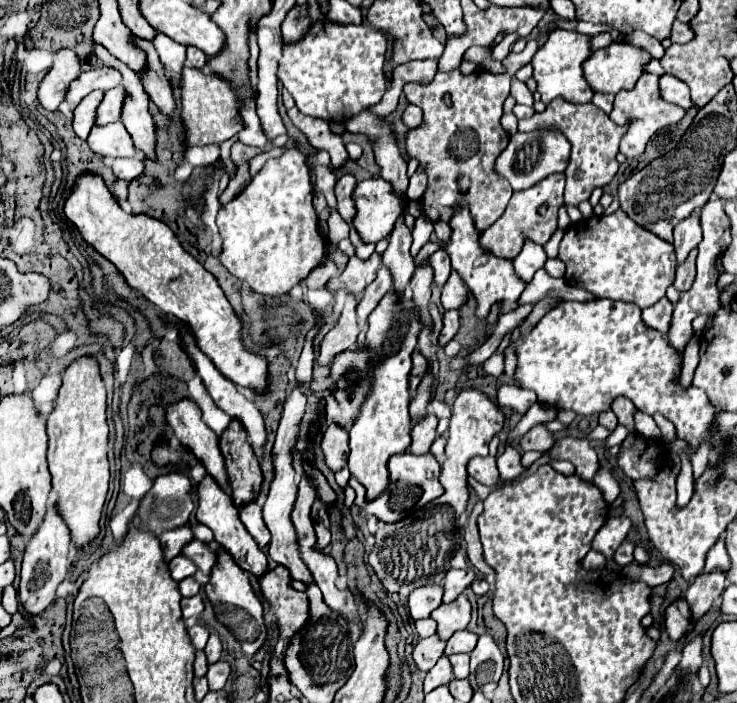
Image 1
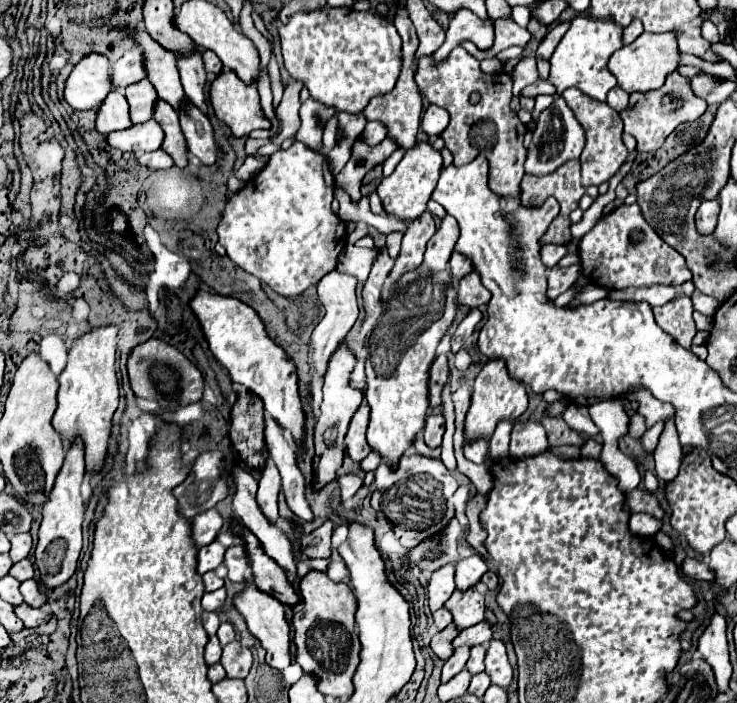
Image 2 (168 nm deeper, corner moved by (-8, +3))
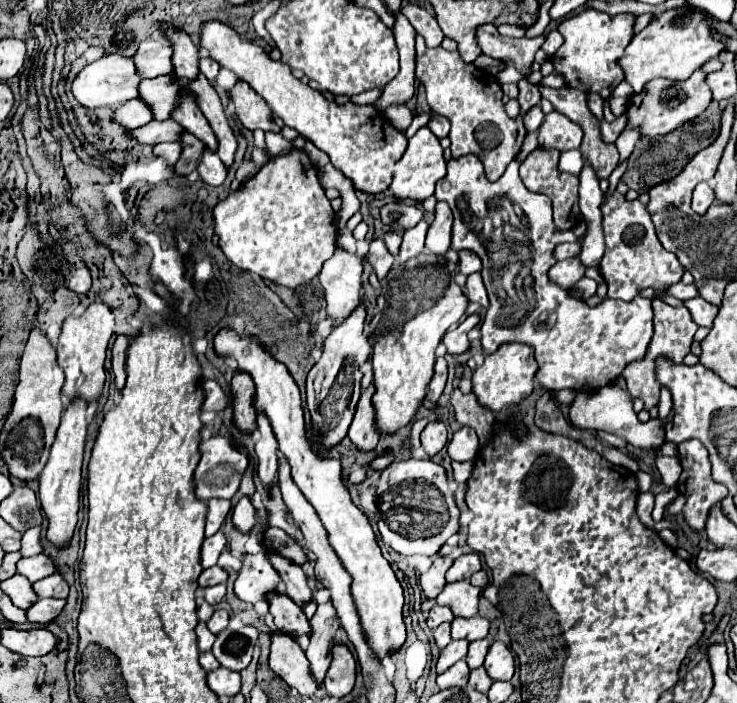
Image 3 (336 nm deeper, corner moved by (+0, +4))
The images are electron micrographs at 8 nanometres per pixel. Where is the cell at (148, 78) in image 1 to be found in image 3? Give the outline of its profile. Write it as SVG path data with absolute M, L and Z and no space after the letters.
M204 148L200 160L198 160L198 174L200 178L210 184L210 186L220 186L226 178L226 164L220 160L220 156L216 152L212 152L210 148Z

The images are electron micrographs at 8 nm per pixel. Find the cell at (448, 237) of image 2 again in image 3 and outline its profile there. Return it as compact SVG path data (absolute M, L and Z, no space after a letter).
M438 202L436 218L426 234L426 248L436 256L444 256L450 248L450 230L452 230L452 212L448 204Z

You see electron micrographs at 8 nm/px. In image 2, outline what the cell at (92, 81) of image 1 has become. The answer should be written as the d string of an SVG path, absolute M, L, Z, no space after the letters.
M140 47L130 49L124 53L122 59L118 59L112 65L112 83L116 87L128 87L132 83L138 83L146 77L146 67L144 67L144 53Z

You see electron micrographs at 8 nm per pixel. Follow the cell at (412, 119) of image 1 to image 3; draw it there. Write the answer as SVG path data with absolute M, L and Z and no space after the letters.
M432 114L432 118L428 120L426 126L428 126L438 138L448 136L448 132L450 132L450 122L448 122L444 116L440 116L440 114Z

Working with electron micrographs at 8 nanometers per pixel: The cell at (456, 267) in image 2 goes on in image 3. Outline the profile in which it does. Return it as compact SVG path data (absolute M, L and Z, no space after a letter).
M458 252L458 272L462 272L464 276L470 276L472 272L480 272L482 264L478 260L478 256L474 256L474 252Z

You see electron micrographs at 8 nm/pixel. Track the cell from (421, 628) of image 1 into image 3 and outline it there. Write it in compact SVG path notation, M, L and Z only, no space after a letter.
M434 606L428 614L430 628L438 628L442 622L452 622L452 620L454 620L454 614L450 612L450 608L444 608L444 606Z

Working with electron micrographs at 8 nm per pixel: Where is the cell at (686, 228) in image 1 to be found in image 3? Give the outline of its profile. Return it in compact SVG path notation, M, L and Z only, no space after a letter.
M700 182L694 188L694 196L692 196L692 208L696 214L704 214L714 202L714 192L712 192L712 184L708 182Z

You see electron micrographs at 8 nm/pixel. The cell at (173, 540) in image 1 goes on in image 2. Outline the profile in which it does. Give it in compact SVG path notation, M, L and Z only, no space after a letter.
M208 509L200 515L196 515L194 521L192 521L192 535L194 535L196 545L198 547L210 545L216 539L222 523L224 523L224 519L218 513L218 509Z

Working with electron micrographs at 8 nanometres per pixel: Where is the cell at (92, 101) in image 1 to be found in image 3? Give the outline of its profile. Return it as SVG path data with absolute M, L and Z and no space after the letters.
M128 100L126 104L118 106L112 114L112 122L126 128L126 130L144 126L150 120L152 120L150 108L146 108L146 104L142 104L142 100Z

